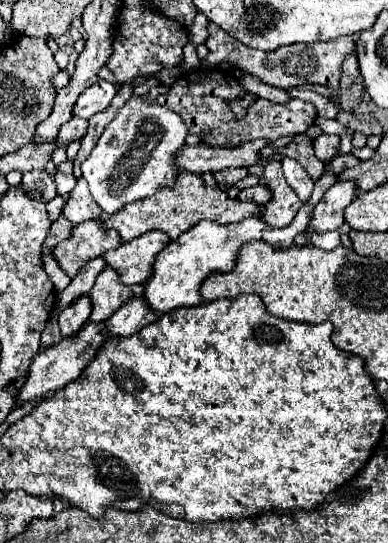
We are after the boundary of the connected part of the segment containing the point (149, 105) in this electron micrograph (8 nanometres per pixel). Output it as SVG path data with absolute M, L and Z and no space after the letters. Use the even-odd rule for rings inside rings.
M133 95L107 125L95 149L81 165L83 179L89 183L89 191L97 205L107 215L113 215L127 203L147 199L163 187L173 187L181 171L175 159L179 149L185 145L185 137L187 127L175 111L159 107L153 99Z

